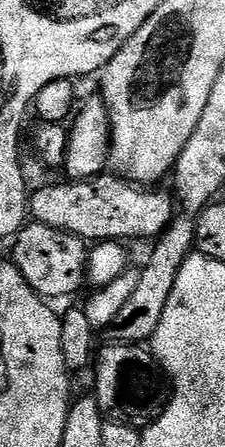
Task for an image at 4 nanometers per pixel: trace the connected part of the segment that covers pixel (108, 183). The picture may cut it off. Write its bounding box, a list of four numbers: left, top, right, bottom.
[30,172,174,244]

